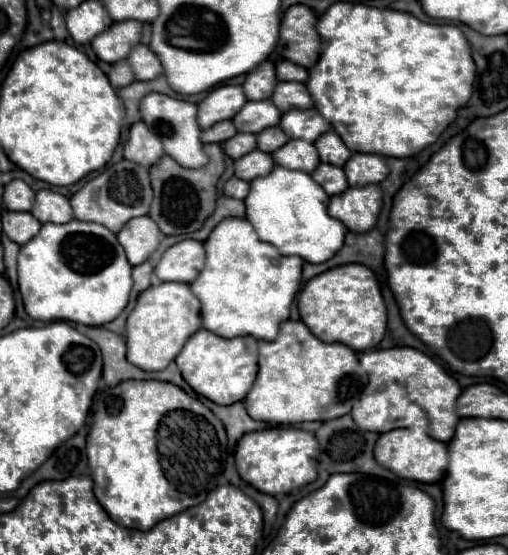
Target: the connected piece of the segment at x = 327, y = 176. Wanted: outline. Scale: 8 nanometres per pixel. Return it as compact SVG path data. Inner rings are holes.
M320 164L314 172L312 172L312 178L330 194L340 194L348 188L348 182L346 182L346 174L342 168L334 168L332 164Z

